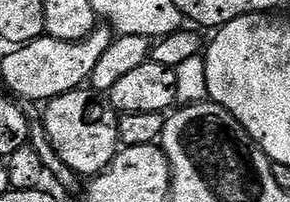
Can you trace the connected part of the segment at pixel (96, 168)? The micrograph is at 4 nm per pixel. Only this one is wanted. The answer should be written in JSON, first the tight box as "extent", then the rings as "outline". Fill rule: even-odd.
{"extent":[43,87,120,179],"outline":[[[87,87],[54,97],[52,101],[46,102],[43,109],[45,131],[48,132],[53,150],[75,174],[87,179],[107,169],[119,152],[119,118],[120,114],[100,94]]]}

